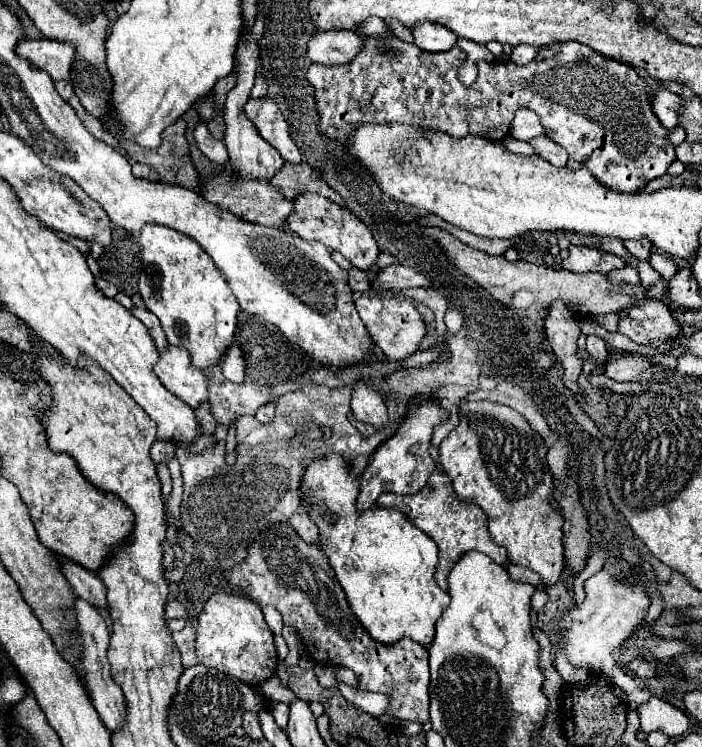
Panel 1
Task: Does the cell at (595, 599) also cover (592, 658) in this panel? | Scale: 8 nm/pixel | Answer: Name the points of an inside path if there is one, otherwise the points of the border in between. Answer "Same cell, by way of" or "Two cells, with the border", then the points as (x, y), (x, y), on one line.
Same cell, by way of (598, 620)

